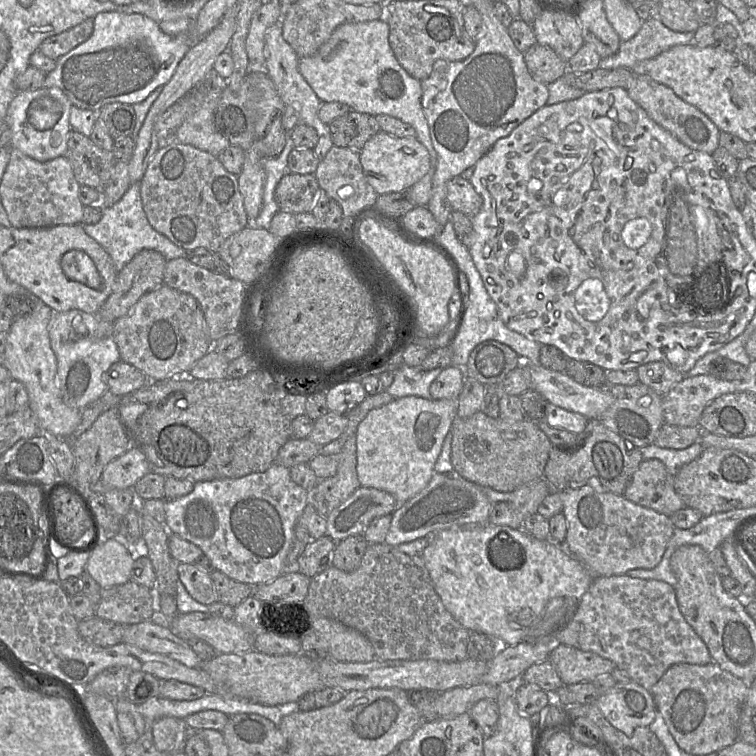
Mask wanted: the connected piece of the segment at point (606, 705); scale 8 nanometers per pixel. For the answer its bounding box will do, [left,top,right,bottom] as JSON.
[597,682,655,736]

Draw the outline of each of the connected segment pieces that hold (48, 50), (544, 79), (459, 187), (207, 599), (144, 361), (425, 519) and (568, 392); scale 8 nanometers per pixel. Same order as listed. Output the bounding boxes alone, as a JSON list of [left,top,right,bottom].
[[38,17,94,60],[523,43,568,85],[446,175,482,218],[178,563,218,605],[113,284,213,380],[384,472,492,546],[527,363,613,419]]

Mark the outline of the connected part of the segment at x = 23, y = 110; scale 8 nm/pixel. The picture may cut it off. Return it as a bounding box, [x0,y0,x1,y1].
[6,87,72,162]

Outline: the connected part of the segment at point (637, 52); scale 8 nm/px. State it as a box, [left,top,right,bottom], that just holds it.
[598,16,693,70]

